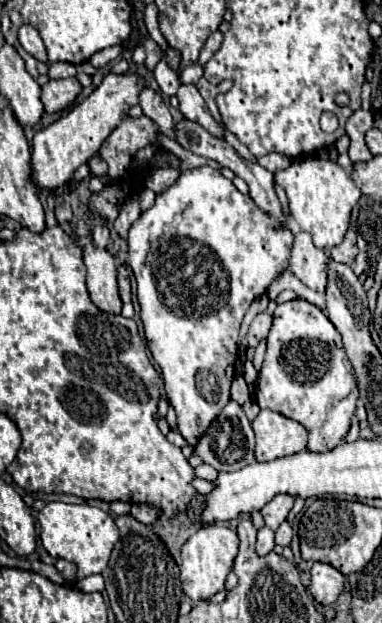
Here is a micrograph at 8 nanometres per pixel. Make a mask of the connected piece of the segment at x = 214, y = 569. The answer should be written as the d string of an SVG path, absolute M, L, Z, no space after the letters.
M204 526L196 534L188 538L182 546L182 566L180 566L180 582L182 590L190 600L208 600L216 592L224 590L224 582L234 566L234 558L238 554L238 534L226 526Z

